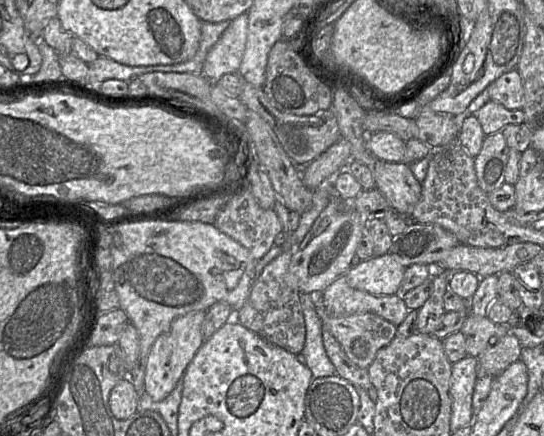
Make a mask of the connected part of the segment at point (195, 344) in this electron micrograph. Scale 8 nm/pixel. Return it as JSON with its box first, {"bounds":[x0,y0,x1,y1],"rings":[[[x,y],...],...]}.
{"bounds":[144,311,206,401],"rings":[[[192,311],[175,318],[170,329],[154,342],[147,359],[144,390],[154,401],[164,400],[175,388],[185,370],[205,341],[202,323],[206,311]]]}

